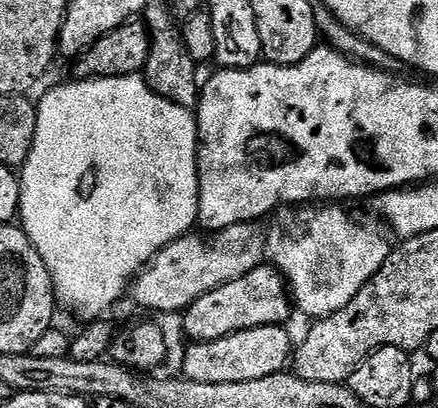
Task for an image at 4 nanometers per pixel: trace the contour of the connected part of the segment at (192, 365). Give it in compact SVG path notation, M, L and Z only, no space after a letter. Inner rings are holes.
M280 325L256 327L215 341L191 344L182 361L185 380L196 383L248 383L248 379L264 379L287 368L292 357L292 341Z

